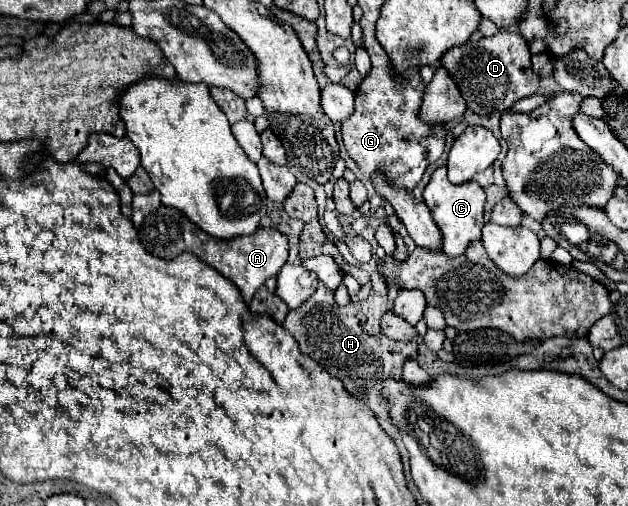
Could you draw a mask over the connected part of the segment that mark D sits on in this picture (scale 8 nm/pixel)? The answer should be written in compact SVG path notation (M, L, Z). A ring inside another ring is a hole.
M500 30L498 34L482 38L480 42L466 42L464 46L446 50L440 66L450 72L450 78L456 82L456 88L466 100L466 106L480 116L508 112L514 102L536 94L540 86L540 76L532 70L526 40L520 34L508 30Z

